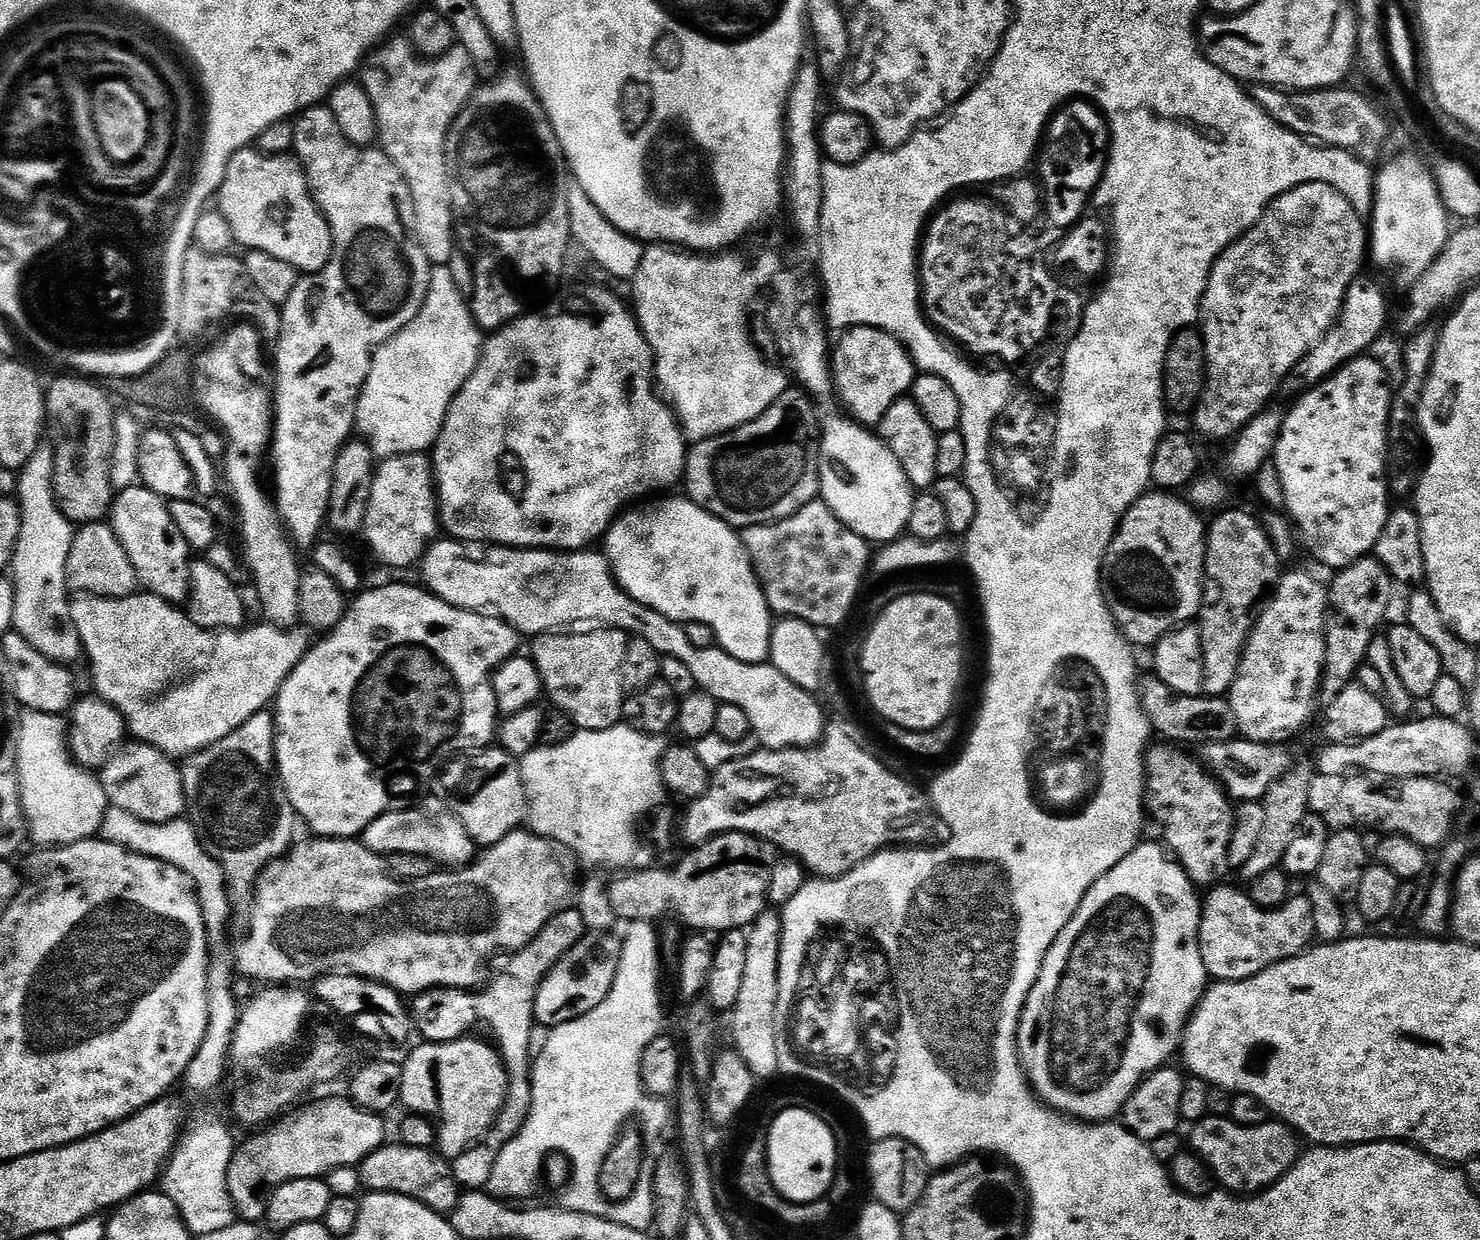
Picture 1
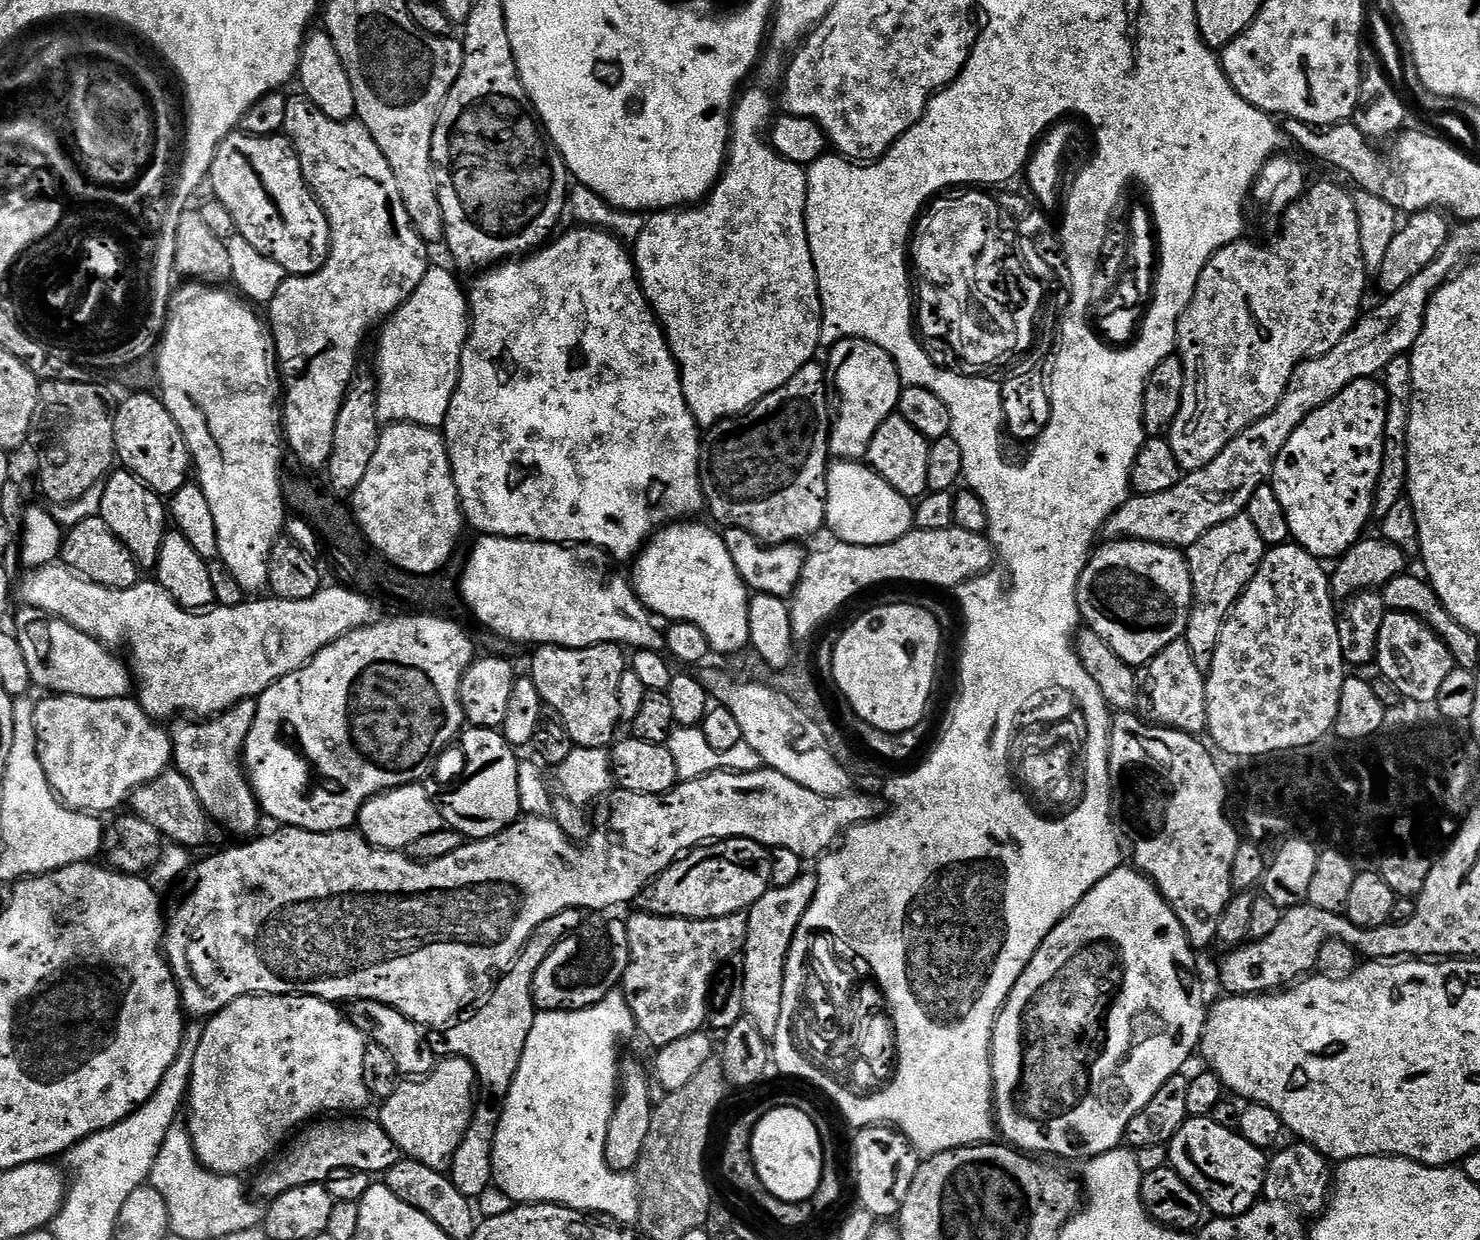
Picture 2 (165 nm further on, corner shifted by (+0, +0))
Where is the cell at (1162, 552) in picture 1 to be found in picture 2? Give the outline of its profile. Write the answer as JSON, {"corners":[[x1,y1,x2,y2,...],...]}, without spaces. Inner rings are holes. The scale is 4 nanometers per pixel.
{"corners":[[1127,538,1108,540,1104,542,1104,545,1102,544,1093,551,1088,558,1087,566,1080,571,1080,581,1076,591,1076,601,1080,607,1080,619,1087,627,1094,630,1094,634,1098,634,1098,638,1102,638,1102,642,1106,642,1106,646,1110,646,1110,650,1114,650,1114,654,1118,654,1118,658,1122,658,1122,662,1133,666,1147,666,1159,652,1166,650,1166,646,1170,646,1170,642,1181,639,1187,633,1188,615,1192,609,1192,579,1185,553,1181,549,1173,548,1167,544,1155,544,1145,540,1129,540]]}

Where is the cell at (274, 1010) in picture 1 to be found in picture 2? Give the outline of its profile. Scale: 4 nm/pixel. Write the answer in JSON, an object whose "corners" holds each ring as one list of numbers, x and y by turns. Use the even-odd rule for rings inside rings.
{"corners":[[243,996,230,1002,230,1006,217,1012,203,1025,198,1050,194,1054,192,1077,188,1083,186,1097,186,1116,188,1112,186,1127,202,1167,209,1168,211,1172,216,1172,220,1176,243,1177,244,1172,250,1171,251,1168,257,1167,256,1169,259,1169,265,1162,271,1161,277,1155,278,1149,276,1147,280,1143,283,1145,293,1133,303,1129,309,1122,327,1117,329,1114,363,1113,360,1111,370,1103,366,1082,362,1078,362,1058,366,1058,366,1050,368,1049,366,1036,345,1013,344,1017,336,1008,339,1007,333,1001,313,996]]}

